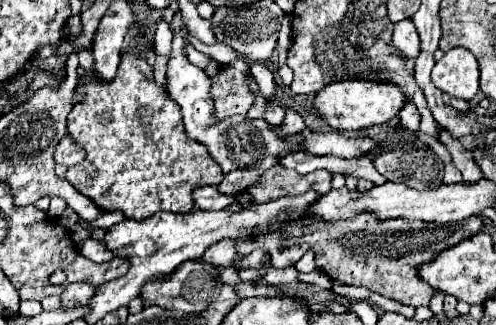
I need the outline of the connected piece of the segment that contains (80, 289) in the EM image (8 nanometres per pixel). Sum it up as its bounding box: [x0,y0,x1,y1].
[60,281,96,307]

